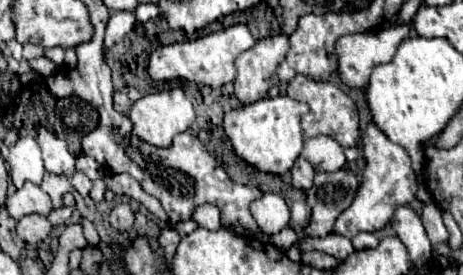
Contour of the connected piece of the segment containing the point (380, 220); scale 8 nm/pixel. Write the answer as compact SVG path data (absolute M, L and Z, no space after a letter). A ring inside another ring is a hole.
M374 123L366 129L362 145L364 145L366 169L362 175L360 189L358 189L352 205L338 217L338 221L334 225L334 233L344 235L344 237L354 237L362 231L372 233L372 231L382 229L392 219L396 207L408 205L414 199L414 191L418 187L418 179L412 171L406 149L392 143Z

